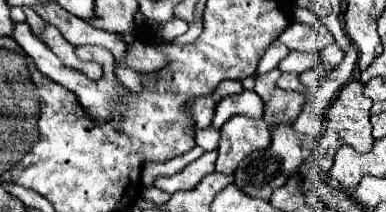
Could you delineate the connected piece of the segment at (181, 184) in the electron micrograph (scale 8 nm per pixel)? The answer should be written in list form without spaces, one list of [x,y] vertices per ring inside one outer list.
[[[211,150],[211,152],[205,152],[199,160],[191,162],[185,170],[181,170],[179,174],[175,176],[169,176],[169,178],[159,178],[155,182],[155,188],[167,192],[167,194],[175,194],[179,190],[191,190],[195,188],[203,176],[215,172],[215,160],[217,160],[217,150]]]

